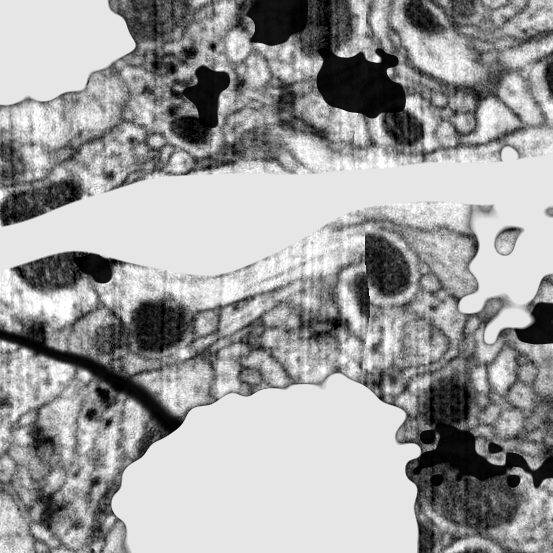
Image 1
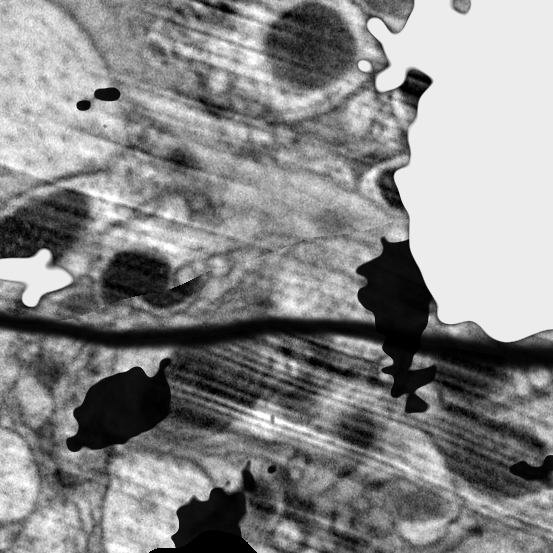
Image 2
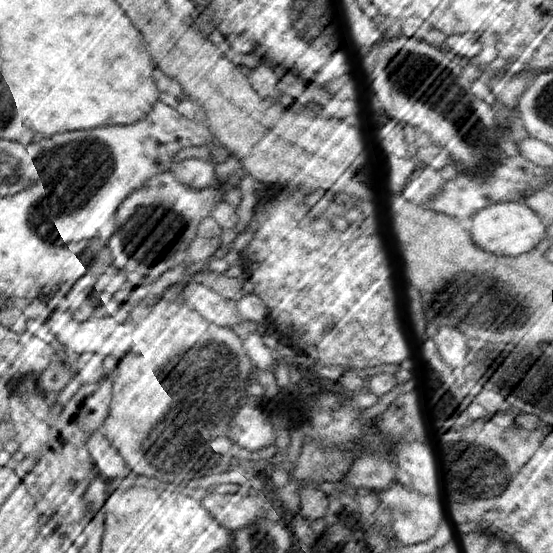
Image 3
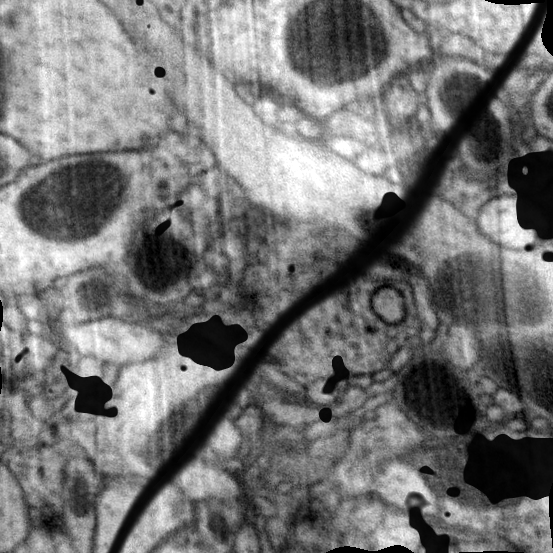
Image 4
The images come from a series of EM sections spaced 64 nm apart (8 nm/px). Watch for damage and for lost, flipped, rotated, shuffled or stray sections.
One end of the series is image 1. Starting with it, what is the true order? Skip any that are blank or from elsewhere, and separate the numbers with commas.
1, 2, 3, 4

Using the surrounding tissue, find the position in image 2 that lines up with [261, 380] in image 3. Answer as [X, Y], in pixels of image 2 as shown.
[273, 371]

